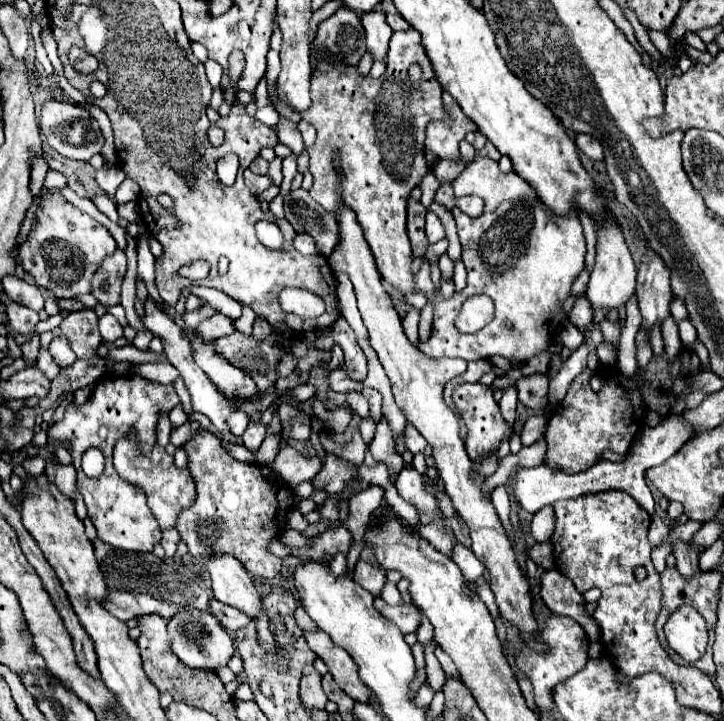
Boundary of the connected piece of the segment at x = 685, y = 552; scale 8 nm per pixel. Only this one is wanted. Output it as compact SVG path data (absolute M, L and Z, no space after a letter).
M677 542L673 554L677 558L677 572L681 576L693 578L699 572L699 556L685 542Z

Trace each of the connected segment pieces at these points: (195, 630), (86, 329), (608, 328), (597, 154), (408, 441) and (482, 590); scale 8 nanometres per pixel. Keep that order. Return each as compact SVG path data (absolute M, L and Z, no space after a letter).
M185 610L181 614L175 614L167 624L167 632L171 638L173 654L189 668L215 672L217 668L227 666L229 658L235 654L233 638L225 632L221 622L217 622L217 616L207 610Z
M89 308L79 310L79 312L71 312L61 322L63 336L67 336L69 346L73 348L77 358L91 360L91 358L99 356L97 348L101 344L101 335L97 322L99 322L99 316Z
M603 320L599 326L601 326L601 330L603 330L603 338L605 338L607 342L613 342L613 344L617 344L617 340L619 340L619 334L621 334L621 326L619 326L619 322L617 322L617 324L611 324L611 322Z
M577 134L577 136L575 136L575 142L577 142L579 150L581 150L587 158L591 158L591 160L595 160L595 162L601 162L601 160L603 160L603 146L601 146L597 140L593 140L591 136L587 136L587 134Z
M407 422L404 429L405 444L407 449L413 454L423 452L427 446L426 440L421 436L417 429L410 423Z
M483 580L477 582L477 594L485 602L485 606L489 608L491 616L499 616L499 610L497 610L497 604L495 604L495 596L493 596L493 592L491 592L491 588L489 588L487 582L483 582Z

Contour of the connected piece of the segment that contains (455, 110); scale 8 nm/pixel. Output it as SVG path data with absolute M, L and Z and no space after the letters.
M443 92L443 106L447 108L453 122L451 122L451 126L439 124L437 130L427 130L425 132L425 150L433 152L439 160L447 160L447 158L459 160L461 158L459 142L465 138L467 132L475 132L477 126L463 114L459 104L447 92Z

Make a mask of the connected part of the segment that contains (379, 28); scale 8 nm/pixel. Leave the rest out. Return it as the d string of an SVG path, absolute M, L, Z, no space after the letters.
M369 12L361 16L361 24L365 28L365 44L367 52L373 54L375 62L385 62L387 50L389 50L389 40L393 30L389 28L385 20L385 12Z

